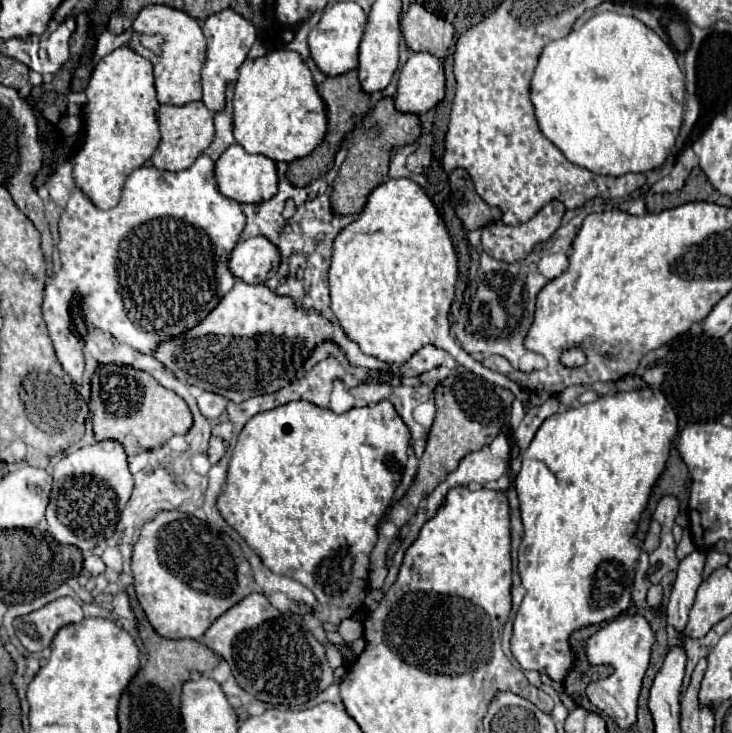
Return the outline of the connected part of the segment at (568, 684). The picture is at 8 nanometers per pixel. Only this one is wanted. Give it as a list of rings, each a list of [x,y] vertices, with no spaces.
[[[580,629],[570,637],[570,645],[574,649],[576,663],[574,663],[574,669],[568,673],[568,677],[564,679],[566,693],[576,701],[576,705],[584,707],[586,711],[592,707],[586,697],[586,687],[588,687],[588,683],[592,683],[592,675],[594,675],[594,667],[588,663],[586,649],[582,645],[588,637],[590,637],[588,629]]]

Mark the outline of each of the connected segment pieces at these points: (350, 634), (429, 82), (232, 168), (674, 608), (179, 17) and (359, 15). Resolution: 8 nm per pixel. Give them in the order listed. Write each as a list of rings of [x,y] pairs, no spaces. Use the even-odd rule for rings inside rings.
[[[345,619],[338,628],[338,632],[344,639],[347,645],[351,645],[355,640],[362,637],[363,635],[363,626],[361,629],[361,623],[355,621],[354,619]]]
[[[414,53],[398,75],[394,105],[400,113],[424,115],[444,99],[442,61],[430,53]]]
[[[230,145],[220,155],[220,159],[214,163],[214,173],[218,191],[238,203],[262,203],[274,197],[274,193],[278,191],[278,175],[274,161],[264,155],[250,155],[240,145]]]
[[[696,549],[684,561],[680,561],[678,577],[670,593],[668,607],[666,607],[668,623],[674,625],[676,631],[680,633],[688,621],[688,613],[692,609],[696,589],[702,583],[702,569],[704,569],[704,551]]]
[[[152,5],[152,7],[144,7],[140,11],[140,15],[136,17],[134,25],[132,25],[132,41],[130,47],[146,57],[152,65],[154,65],[154,81],[156,81],[156,97],[160,105],[188,105],[192,101],[200,101],[202,99],[202,85],[200,85],[200,71],[202,65],[206,61],[206,39],[202,35],[202,29],[198,25],[196,19],[192,19],[190,15],[186,15],[184,11],[166,7],[166,5]],[[142,33],[152,33],[162,37],[162,45],[160,45],[160,55],[154,55],[152,51],[148,51],[142,43],[140,43],[140,35]]]
[[[338,1],[332,9],[324,11],[322,19],[308,35],[308,49],[310,49],[310,55],[316,63],[316,67],[328,77],[336,77],[336,75],[356,69],[358,45],[364,35],[364,27],[366,27],[366,15],[364,15],[362,7],[354,1]]]

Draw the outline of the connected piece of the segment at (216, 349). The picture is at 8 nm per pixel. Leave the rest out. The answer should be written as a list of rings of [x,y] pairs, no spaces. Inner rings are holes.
[[[236,281],[234,289],[226,293],[216,309],[212,309],[196,327],[160,343],[154,351],[154,357],[166,369],[170,369],[176,379],[218,393],[234,403],[242,403],[250,397],[274,393],[282,389],[282,385],[288,385],[296,373],[294,357],[298,355],[300,367],[312,349],[324,339],[336,341],[346,351],[352,365],[388,371],[396,377],[418,377],[424,371],[436,369],[440,365],[448,369],[460,367],[460,363],[450,353],[434,345],[422,347],[402,365],[384,363],[376,357],[364,355],[360,347],[344,335],[340,325],[326,321],[314,311],[304,313],[296,309],[292,299],[278,297],[264,285],[248,285],[244,281]]]

